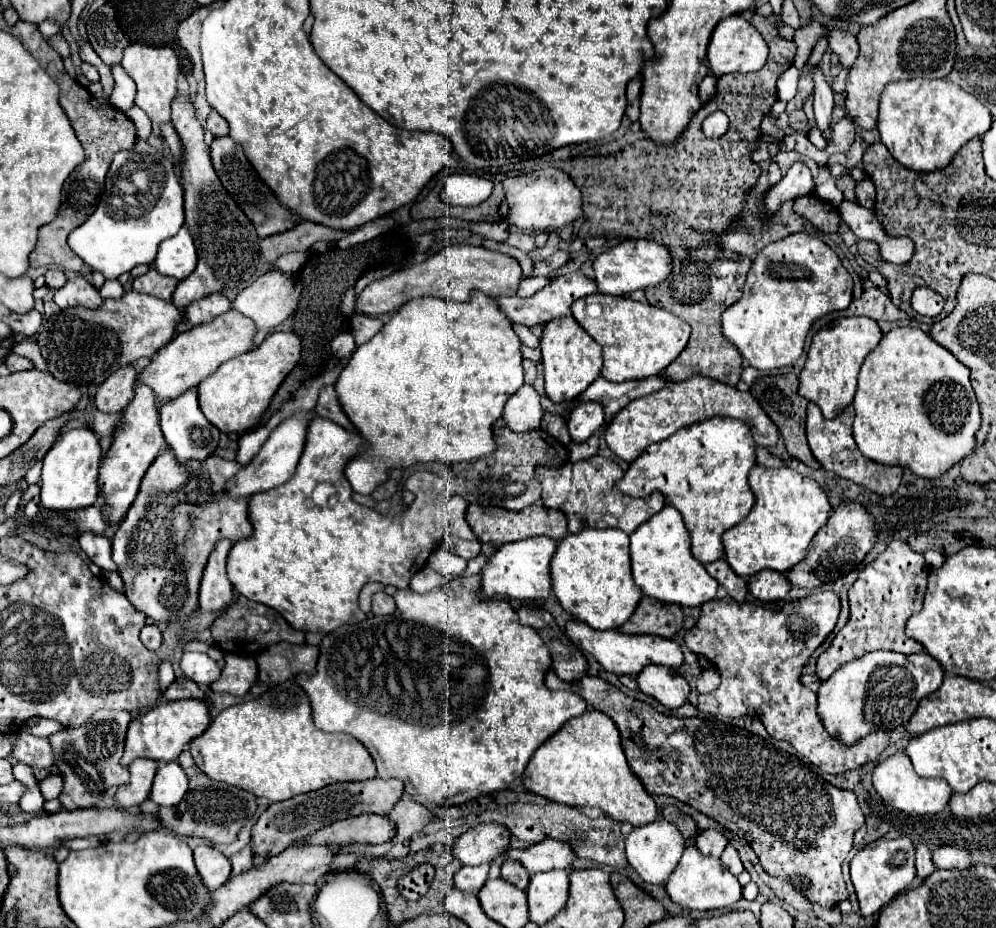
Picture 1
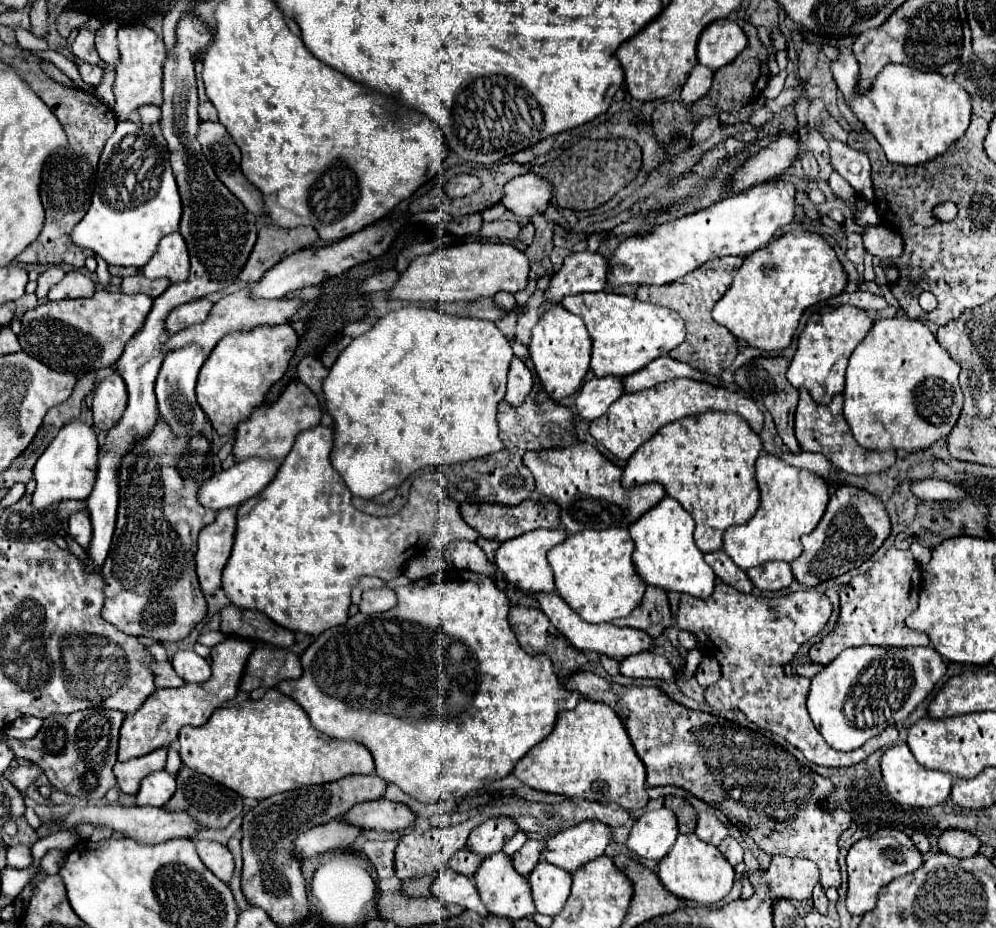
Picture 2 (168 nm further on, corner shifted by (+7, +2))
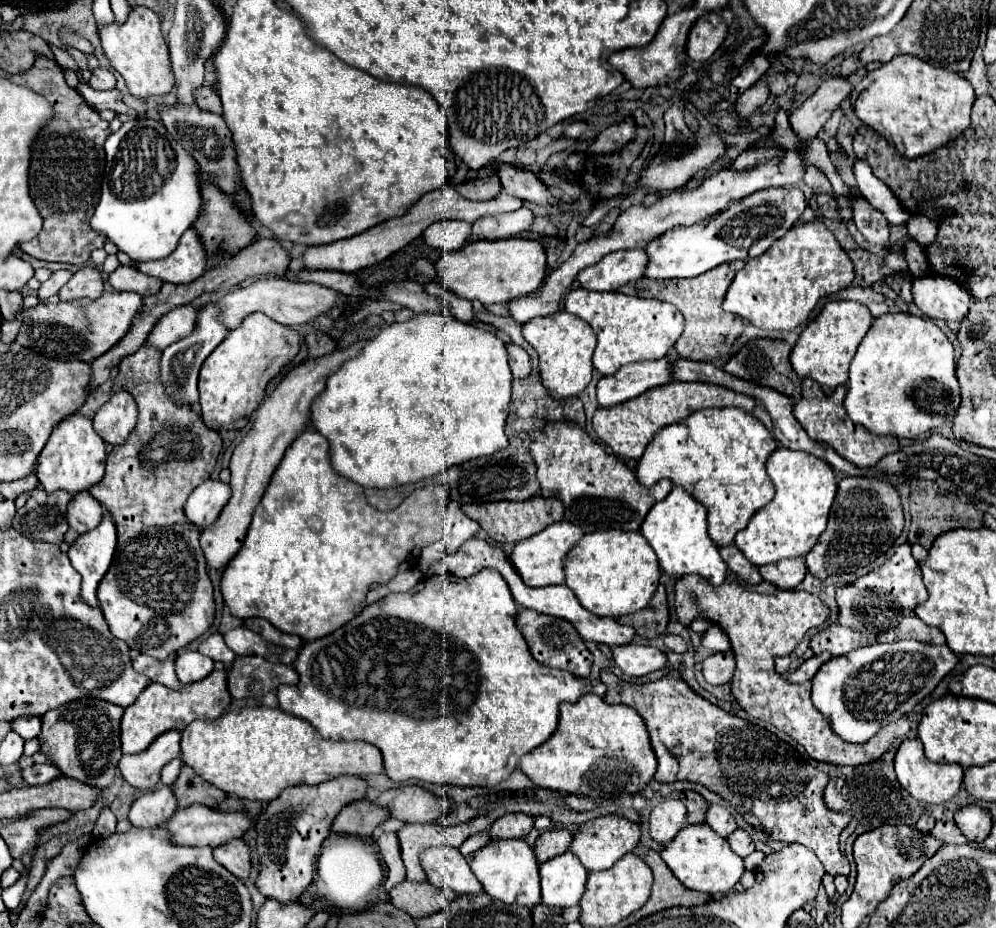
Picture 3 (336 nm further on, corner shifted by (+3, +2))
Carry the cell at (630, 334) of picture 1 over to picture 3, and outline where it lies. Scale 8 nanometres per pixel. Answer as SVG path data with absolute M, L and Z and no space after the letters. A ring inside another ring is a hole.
M575 288L567 294L565 312L579 316L593 328L597 336L593 366L603 376L611 376L631 362L663 358L681 336L685 322L683 314L673 308L673 304L627 296L621 292L591 292L587 288Z

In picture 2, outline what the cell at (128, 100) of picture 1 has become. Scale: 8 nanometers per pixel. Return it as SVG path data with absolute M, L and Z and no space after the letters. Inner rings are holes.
M109 22L97 32L97 52L105 64L117 66L119 52L117 52L117 24Z

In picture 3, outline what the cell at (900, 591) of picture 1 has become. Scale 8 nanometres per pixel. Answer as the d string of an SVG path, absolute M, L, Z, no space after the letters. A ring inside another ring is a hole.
M901 544L897 552L881 566L879 570L871 570L869 574L857 578L855 582L837 588L837 604L839 604L839 620L833 626L819 630L811 638L811 650L821 654L829 650L833 656L843 656L855 648L881 644L881 642L897 642L905 638L915 638L929 644L945 644L945 636L941 630L923 624L915 616L915 606L927 600L927 588L921 580L921 568L911 556L911 546Z

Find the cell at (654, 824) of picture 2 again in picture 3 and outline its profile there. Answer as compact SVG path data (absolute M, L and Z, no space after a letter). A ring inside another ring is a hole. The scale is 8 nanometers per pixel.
M677 798L659 802L649 814L649 832L653 840L667 846L675 834L685 826L685 804Z

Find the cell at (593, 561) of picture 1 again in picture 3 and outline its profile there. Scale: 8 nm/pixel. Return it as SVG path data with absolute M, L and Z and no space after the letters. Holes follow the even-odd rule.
M601 530L585 534L565 564L565 584L575 592L581 606L611 618L643 610L659 586L659 576L657 556L641 532Z

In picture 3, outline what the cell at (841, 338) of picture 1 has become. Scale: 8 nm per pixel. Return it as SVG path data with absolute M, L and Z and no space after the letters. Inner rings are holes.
M839 300L827 302L821 314L807 324L807 328L799 334L795 348L791 350L791 366L799 378L813 378L821 384L825 394L831 394L837 386L847 384L849 366L855 356L859 342L865 338L867 330L873 324L873 316L865 304Z

